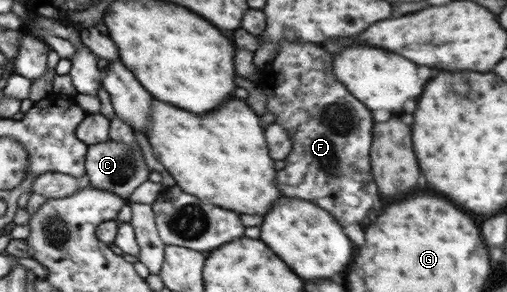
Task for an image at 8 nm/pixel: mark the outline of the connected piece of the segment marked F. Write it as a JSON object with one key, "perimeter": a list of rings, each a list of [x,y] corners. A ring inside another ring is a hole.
{"perimeter":[[[280,42],[278,54],[265,70],[271,71],[275,80],[275,85],[267,89],[265,112],[274,116],[274,123],[287,132],[291,142],[290,152],[284,158],[284,168],[280,174],[276,174],[276,188],[282,196],[304,199],[318,204],[324,210],[332,210],[332,214],[336,214],[334,218],[340,218],[344,226],[358,224],[372,208],[372,200],[378,194],[372,182],[373,176],[370,176],[368,158],[372,142],[370,112],[334,78],[330,70],[330,54],[314,44],[302,44],[300,48],[298,42]]]}

